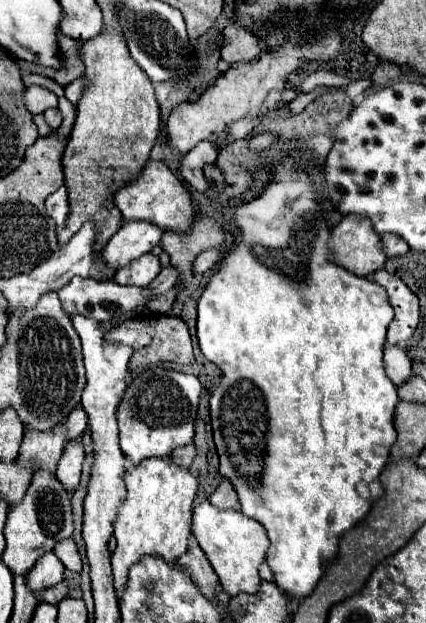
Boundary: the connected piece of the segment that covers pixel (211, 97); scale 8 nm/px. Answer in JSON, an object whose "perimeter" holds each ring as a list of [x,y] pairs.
{"perimeter":[[[325,32],[325,36],[323,38],[317,38],[313,44],[299,46],[299,48],[293,48],[289,44],[289,46],[283,46],[279,52],[265,52],[263,58],[259,58],[259,60],[255,60],[251,64],[249,62],[247,64],[233,64],[229,68],[229,72],[225,72],[221,78],[217,78],[217,82],[201,94],[201,98],[197,102],[183,102],[181,106],[177,106],[171,112],[171,116],[167,120],[169,144],[175,150],[179,150],[181,154],[185,154],[193,146],[197,146],[201,140],[209,140],[209,142],[213,142],[217,146],[223,146],[225,142],[245,138],[259,124],[259,116],[261,114],[265,114],[271,108],[277,108],[283,102],[281,100],[281,90],[285,88],[287,74],[293,72],[299,66],[299,60],[333,60],[337,56],[339,48],[341,48],[341,36],[337,32]]]}

